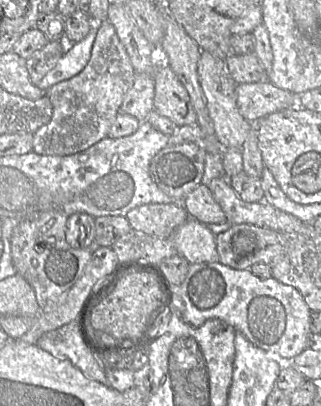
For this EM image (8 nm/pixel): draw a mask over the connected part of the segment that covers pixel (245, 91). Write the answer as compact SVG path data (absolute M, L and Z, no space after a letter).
M264 80L236 85L236 101L240 114L251 123L258 123L267 115L298 107L297 95Z

